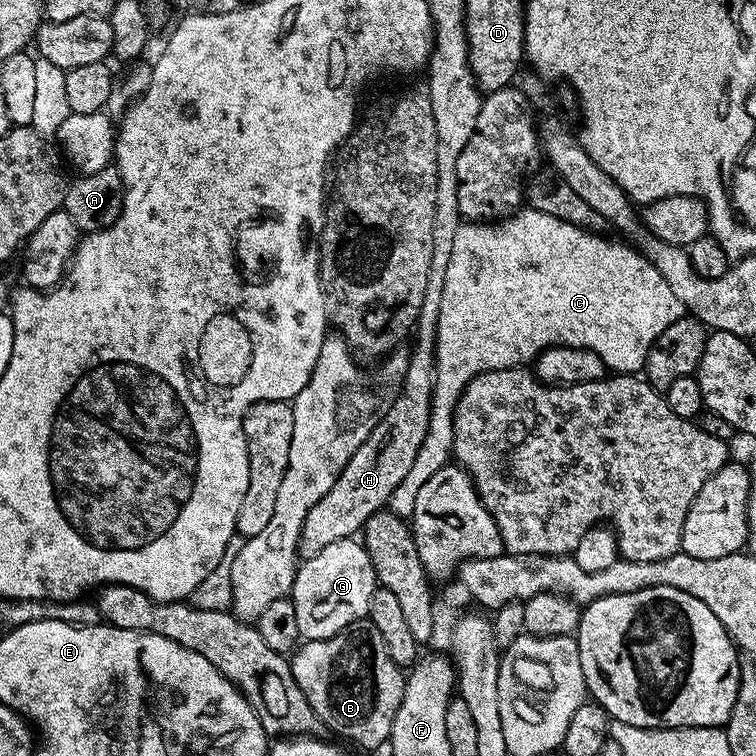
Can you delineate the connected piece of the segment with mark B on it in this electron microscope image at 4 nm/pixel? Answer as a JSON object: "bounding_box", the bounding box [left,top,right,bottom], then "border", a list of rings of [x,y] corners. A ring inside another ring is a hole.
{"bounding_box":[290,622,406,748],"border":[[[364,622],[359,626],[346,628],[342,632],[325,635],[323,638],[325,640],[305,639],[295,649],[290,660],[293,676],[302,693],[305,694],[306,700],[313,707],[314,714],[327,726],[329,733],[337,732],[338,735],[353,740],[360,748],[387,745],[394,716],[402,706],[406,676],[390,658],[386,650],[386,642],[382,642],[382,634],[378,634],[378,626]]]}

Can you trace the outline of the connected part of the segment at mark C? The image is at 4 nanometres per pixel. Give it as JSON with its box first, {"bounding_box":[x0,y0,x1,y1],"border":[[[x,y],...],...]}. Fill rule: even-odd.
{"bounding_box":[390,206,685,518],"border":[[[527,206],[503,217],[499,222],[461,223],[458,234],[454,238],[454,250],[450,250],[450,262],[446,266],[446,282],[442,294],[442,310],[438,314],[436,376],[432,379],[432,405],[430,406],[428,433],[414,458],[414,464],[410,466],[410,474],[406,474],[406,478],[402,478],[398,490],[394,490],[392,495],[390,508],[397,516],[401,518],[411,517],[414,502],[418,498],[418,490],[422,490],[422,485],[433,474],[438,474],[438,470],[442,470],[445,464],[449,463],[452,456],[452,443],[454,442],[452,411],[456,408],[458,398],[475,376],[490,370],[506,370],[507,368],[527,365],[529,362],[535,361],[541,352],[559,344],[594,350],[594,354],[598,354],[598,358],[602,358],[605,369],[611,370],[613,373],[636,374],[643,369],[648,351],[652,348],[652,343],[658,338],[658,334],[662,334],[662,330],[666,330],[666,326],[670,326],[670,322],[678,322],[678,318],[685,315],[682,302],[678,302],[674,290],[670,290],[670,286],[666,286],[666,278],[662,278],[662,274],[658,274],[658,270],[654,270],[654,266],[645,256],[639,255],[635,247],[623,246],[624,248],[619,248],[614,241],[604,239],[608,238],[594,232],[587,232],[585,228],[576,228],[570,222],[562,222],[550,214],[542,214],[538,210]]]}

